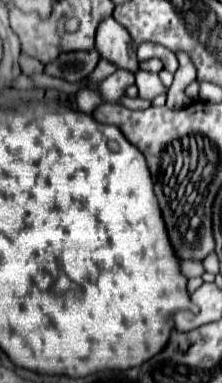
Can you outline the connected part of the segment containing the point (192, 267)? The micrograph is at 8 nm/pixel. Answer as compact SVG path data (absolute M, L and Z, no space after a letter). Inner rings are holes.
M182 261L182 271L188 277L200 277L204 273L202 261Z

